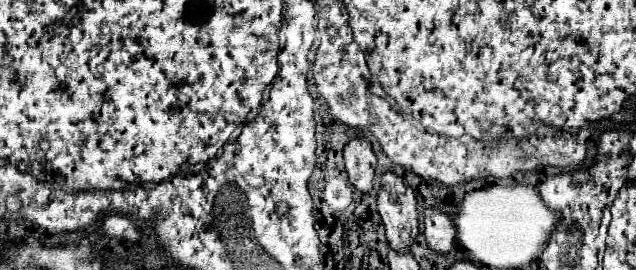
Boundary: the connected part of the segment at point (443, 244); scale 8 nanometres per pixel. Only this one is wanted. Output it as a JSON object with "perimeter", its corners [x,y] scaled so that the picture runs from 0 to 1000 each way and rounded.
{"perimeter":[[[673,770],[667,785],[667,830],[670,830],[667,874],[676,926],[682,926],[686,941],[704,941],[717,881],[717,844],[711,830],[711,807],[686,770]]]}

